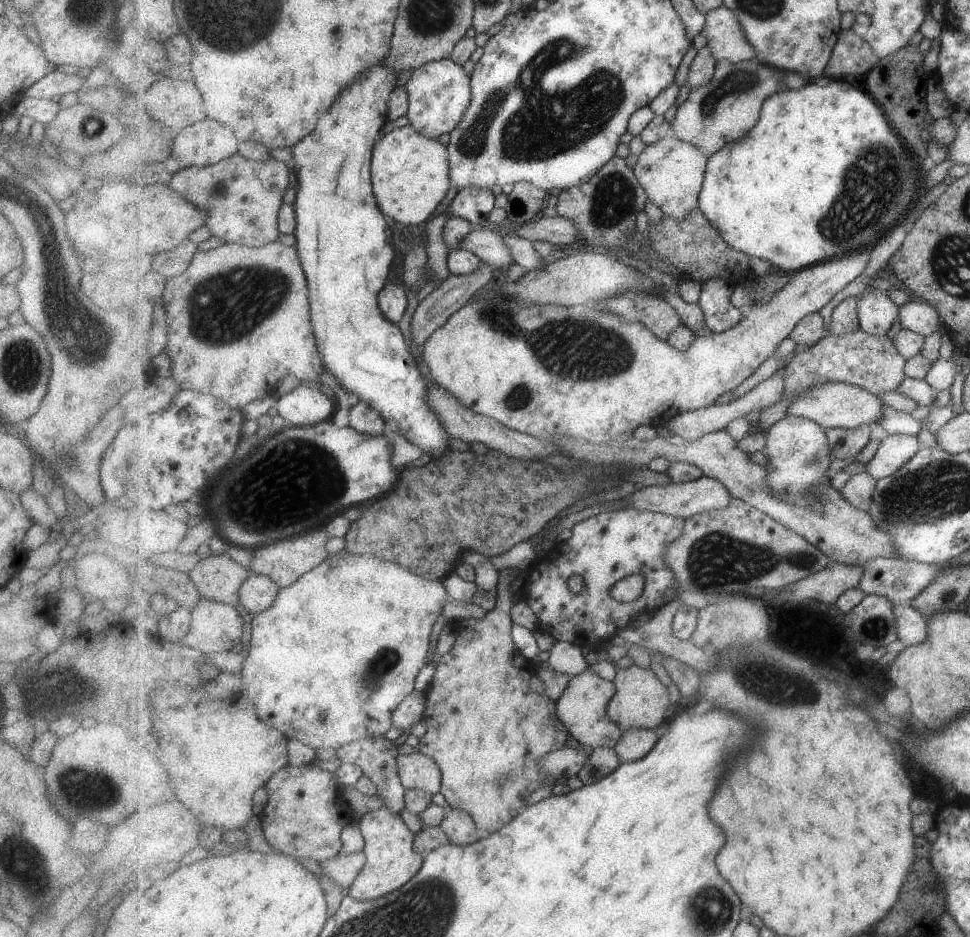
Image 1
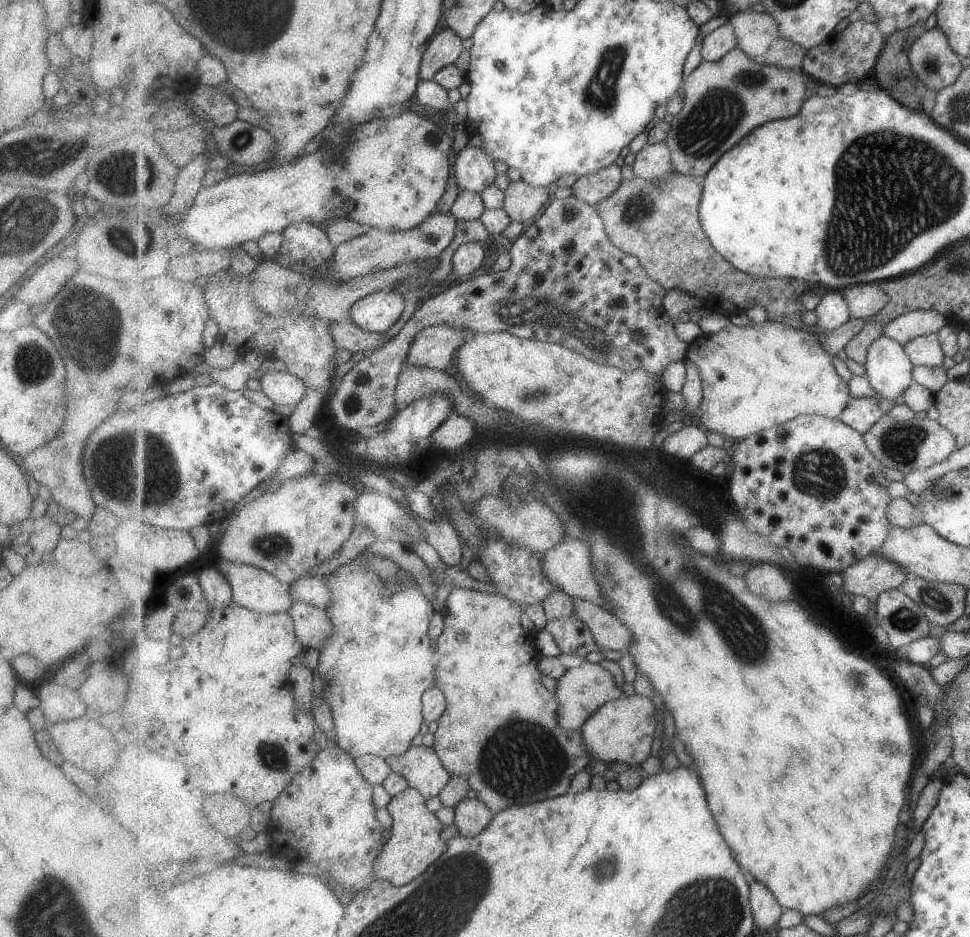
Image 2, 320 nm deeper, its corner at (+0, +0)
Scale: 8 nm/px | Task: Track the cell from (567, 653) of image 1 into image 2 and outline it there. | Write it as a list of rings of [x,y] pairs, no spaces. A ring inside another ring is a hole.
[[[575,614],[548,620],[543,629],[555,637],[563,653],[592,657],[598,648],[590,626]]]

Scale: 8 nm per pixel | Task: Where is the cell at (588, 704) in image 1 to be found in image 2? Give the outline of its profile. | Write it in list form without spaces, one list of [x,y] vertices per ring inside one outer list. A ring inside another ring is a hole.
[[[587,657],[578,666],[567,669],[567,672],[558,678],[556,696],[558,697],[558,721],[559,724],[572,731],[581,731],[583,725],[593,716],[603,705],[620,699],[624,693],[617,686],[613,674],[605,670],[599,662],[592,657]]]

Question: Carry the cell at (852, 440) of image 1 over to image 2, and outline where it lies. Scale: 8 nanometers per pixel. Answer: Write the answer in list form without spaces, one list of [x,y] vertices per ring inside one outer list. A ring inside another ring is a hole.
[[[853,397],[838,419],[864,435],[882,419],[883,415],[876,398]]]

